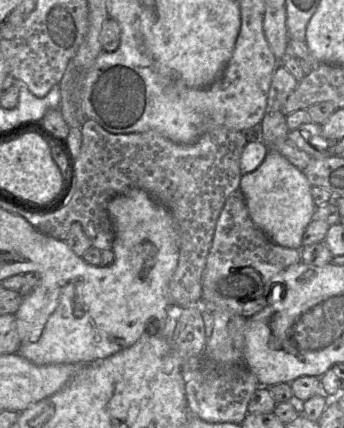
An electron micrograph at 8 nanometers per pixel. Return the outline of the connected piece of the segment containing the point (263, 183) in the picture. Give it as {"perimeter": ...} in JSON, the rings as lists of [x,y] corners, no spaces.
{"perimeter":[[[274,148],[268,149],[260,166],[242,175],[243,193],[253,223],[275,244],[301,249],[304,231],[313,218],[316,205],[312,198],[312,185],[302,170],[291,164]]]}

